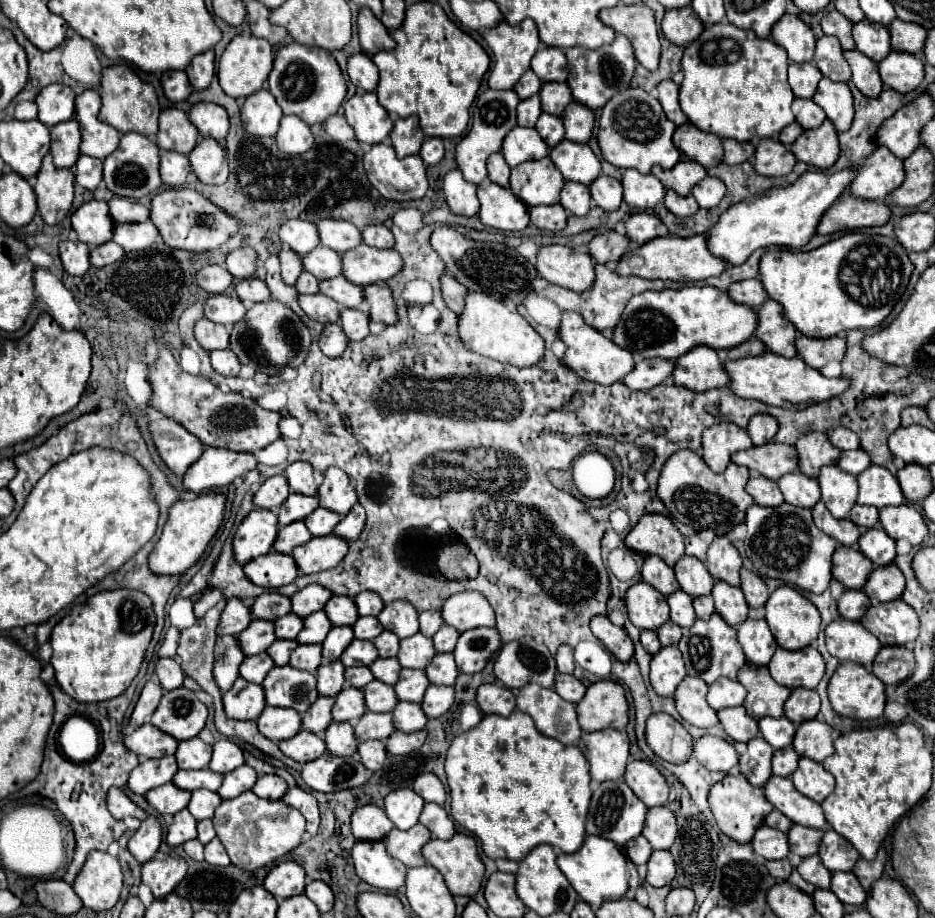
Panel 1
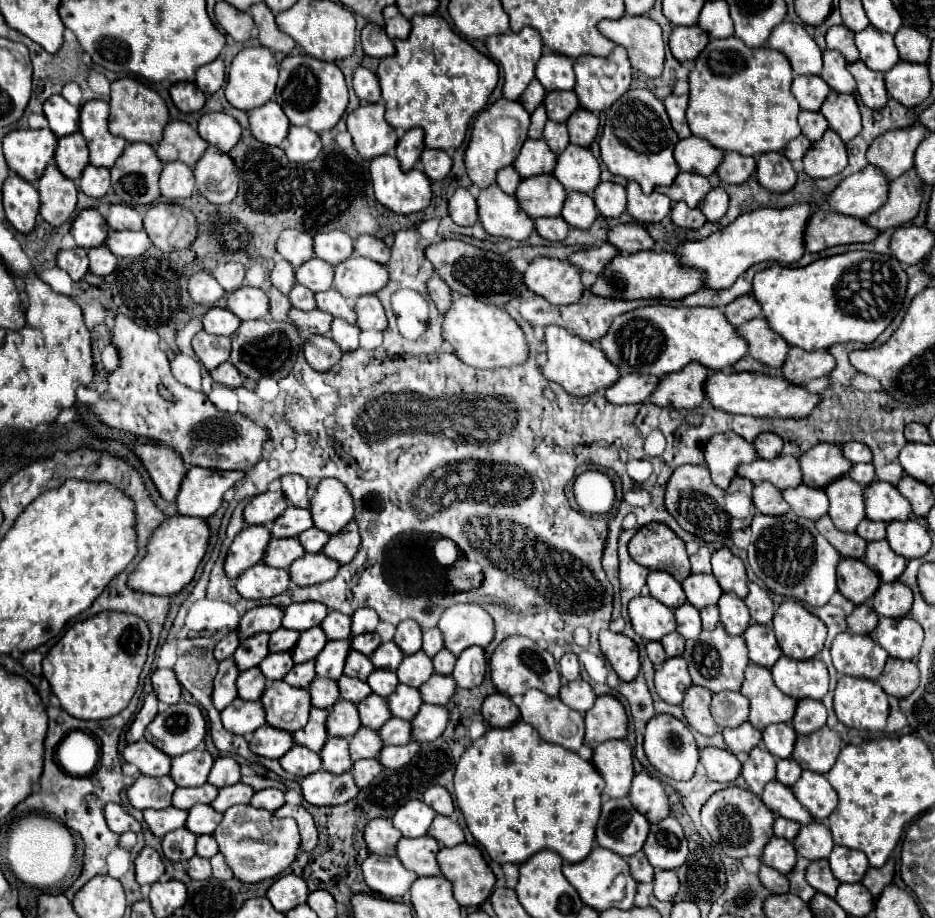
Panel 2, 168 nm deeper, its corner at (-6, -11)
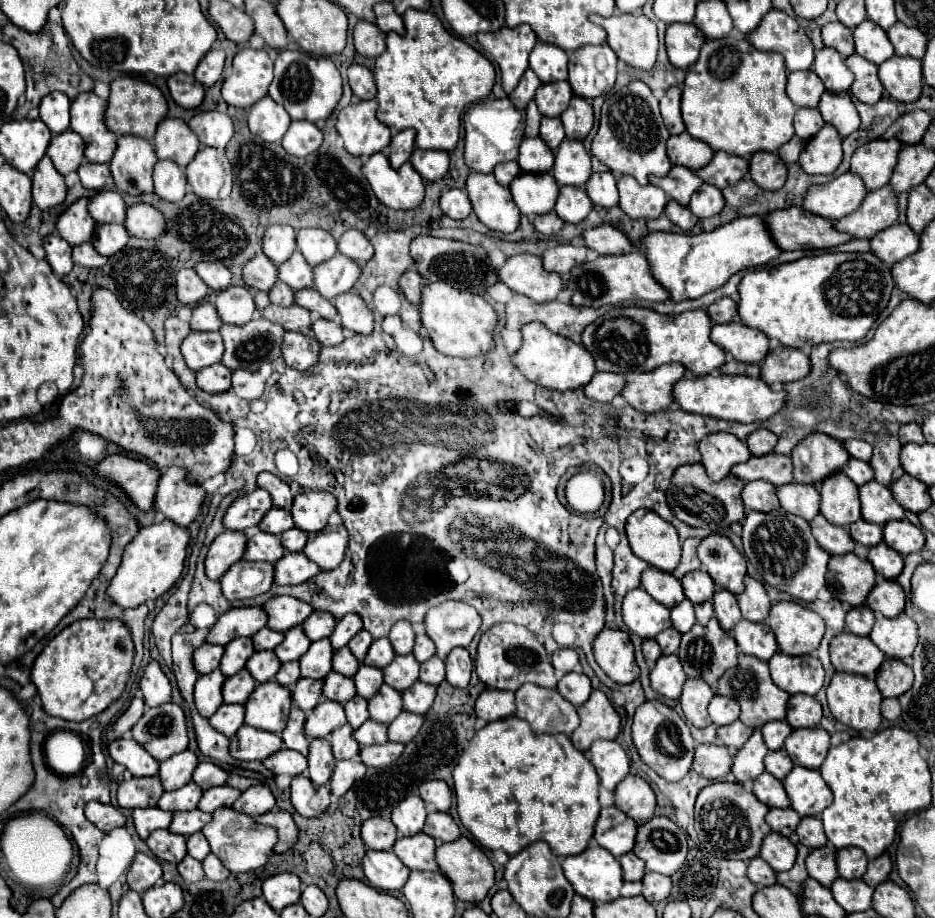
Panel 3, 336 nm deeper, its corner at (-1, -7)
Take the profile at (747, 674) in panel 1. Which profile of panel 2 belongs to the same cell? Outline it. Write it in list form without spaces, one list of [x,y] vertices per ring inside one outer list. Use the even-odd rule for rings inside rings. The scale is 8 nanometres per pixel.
[[[750,662],[744,672],[744,684],[740,692],[750,700],[748,722],[754,728],[764,730],[776,722],[792,722],[796,700],[784,696],[784,692],[772,684],[772,672],[768,668]]]

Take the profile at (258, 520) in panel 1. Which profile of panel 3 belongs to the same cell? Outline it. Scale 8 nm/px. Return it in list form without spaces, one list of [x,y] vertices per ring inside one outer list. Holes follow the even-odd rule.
[[[225,530],[223,534],[219,534],[209,546],[205,558],[205,574],[211,580],[219,580],[229,570],[231,564],[243,558],[245,544],[247,544],[247,536],[243,532]]]

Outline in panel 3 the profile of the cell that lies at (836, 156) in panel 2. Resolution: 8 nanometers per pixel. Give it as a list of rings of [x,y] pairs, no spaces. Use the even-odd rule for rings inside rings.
[[[825,124],[803,148],[799,164],[807,174],[833,174],[841,164],[841,136],[835,126]]]

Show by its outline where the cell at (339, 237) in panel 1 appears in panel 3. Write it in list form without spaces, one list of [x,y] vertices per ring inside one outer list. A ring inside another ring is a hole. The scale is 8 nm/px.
[[[305,228],[297,232],[297,250],[307,258],[311,266],[317,266],[337,254],[337,242],[333,236],[319,228]]]

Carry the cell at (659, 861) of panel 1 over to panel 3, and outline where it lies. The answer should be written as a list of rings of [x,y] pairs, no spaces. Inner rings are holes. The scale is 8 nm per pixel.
[[[647,872],[641,882],[643,882],[643,896],[649,902],[661,902],[671,892],[671,878],[669,876]]]

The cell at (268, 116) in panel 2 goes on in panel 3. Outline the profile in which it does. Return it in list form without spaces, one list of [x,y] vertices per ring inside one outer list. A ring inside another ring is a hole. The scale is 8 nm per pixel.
[[[269,96],[261,98],[249,110],[249,130],[261,140],[281,142],[289,124],[291,124],[291,118],[287,116],[287,110],[275,100],[271,100]]]

